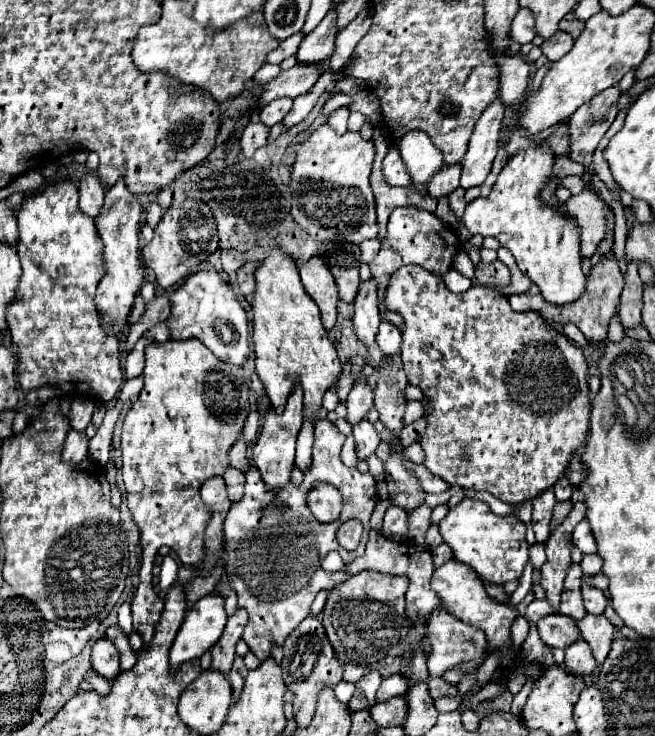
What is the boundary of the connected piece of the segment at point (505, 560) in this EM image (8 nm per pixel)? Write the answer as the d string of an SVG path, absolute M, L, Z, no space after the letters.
M465 497L457 507L449 509L449 513L437 523L443 541L453 549L453 557L465 565L469 565L485 583L507 583L511 579L519 579L523 567L529 559L527 541L525 541L525 523L519 515L495 515L485 501L475 497Z

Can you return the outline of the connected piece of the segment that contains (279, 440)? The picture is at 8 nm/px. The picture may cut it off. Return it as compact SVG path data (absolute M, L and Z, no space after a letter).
M295 387L295 391L289 395L285 411L281 415L275 415L273 409L269 409L265 413L261 435L253 447L253 465L259 469L259 473L265 481L265 489L279 491L289 483L291 469L295 463L295 443L297 443L301 425L303 425L303 391L299 387Z

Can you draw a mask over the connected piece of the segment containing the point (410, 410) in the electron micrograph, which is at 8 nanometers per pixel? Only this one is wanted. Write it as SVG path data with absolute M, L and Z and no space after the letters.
M409 401L409 403L407 403L407 411L405 411L403 421L405 421L405 423L413 423L413 421L421 419L423 413L425 413L425 409L423 409L421 401Z

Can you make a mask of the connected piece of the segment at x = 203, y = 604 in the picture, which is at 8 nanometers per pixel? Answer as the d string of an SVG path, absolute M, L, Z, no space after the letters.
M207 595L185 613L185 621L169 651L169 665L173 671L187 661L199 659L219 641L227 623L223 603L223 597Z

